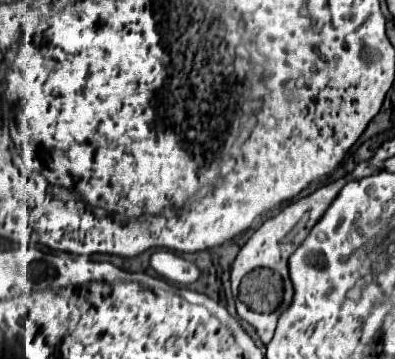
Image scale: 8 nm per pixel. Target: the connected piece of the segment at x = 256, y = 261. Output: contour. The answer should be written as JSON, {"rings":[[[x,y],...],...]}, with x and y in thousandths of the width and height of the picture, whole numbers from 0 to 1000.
{"rings":[[[856,501],[830,513],[830,518],[815,518],[810,529],[759,552],[754,563],[744,568],[729,568],[709,596],[678,607],[638,657],[633,669],[608,691],[597,724],[587,730],[585,760],[582,760],[582,788],[585,808],[592,825],[603,825],[603,805],[608,794],[608,780],[638,758],[643,747],[689,747],[699,758],[709,758],[714,774],[732,774],[729,741],[729,713],[749,696],[754,680],[770,674],[770,663],[780,657],[790,624],[800,624],[800,613],[810,613],[810,602],[820,596],[820,585],[835,574],[835,557],[846,557],[856,546]]]}

